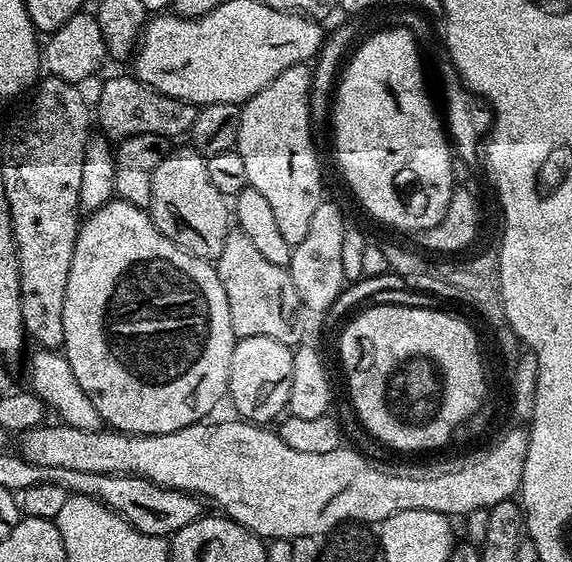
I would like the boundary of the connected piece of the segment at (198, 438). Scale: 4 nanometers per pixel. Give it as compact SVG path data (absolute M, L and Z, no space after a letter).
M232 418L233 420L221 420L218 424L209 424L213 422L202 422L200 424L192 424L178 432L171 434L159 434L158 436L131 436L116 430L98 430L88 432L87 430L75 430L71 426L60 422L50 423L48 426L32 428L26 432L20 433L21 449L19 455L27 462L35 466L51 466L52 468L62 468L63 470L83 470L84 472L94 472L95 474L128 474L130 476L141 476L145 480L149 480L152 484L158 484L164 488L174 488L180 492L192 492L198 498L210 500L214 504L214 509L220 510L230 520L234 520L236 524L241 524L248 532L254 532L256 536L268 538L269 540L293 540L296 536L316 536L324 537L326 534L332 533L338 526L346 522L364 522L369 526L380 525L387 518L391 518L395 514L399 514L403 510L435 510L439 514L450 518L464 518L475 510L483 510L484 508L494 508L499 502L514 499L521 491L521 483L523 482L523 466L527 462L527 446L529 445L529 434L524 427L513 426L509 433L494 446L490 452L482 454L478 460L473 460L470 464L465 464L462 468L453 468L450 472L441 472L438 476L400 476L397 472L384 472L381 468L376 468L371 461L365 456L360 456L357 452L352 452L348 446L342 446L331 450L331 454L303 454L299 450L291 450L291 446L287 446L287 442L283 442L283 438L276 431L268 432L268 427L251 424L240 418Z

